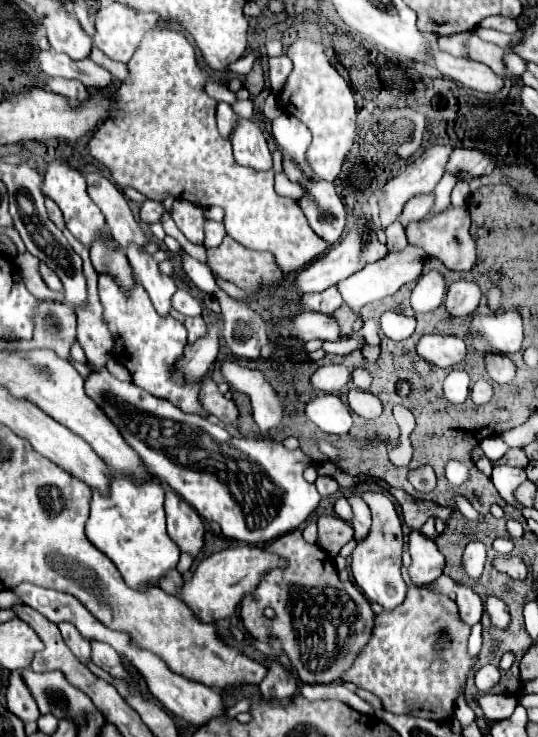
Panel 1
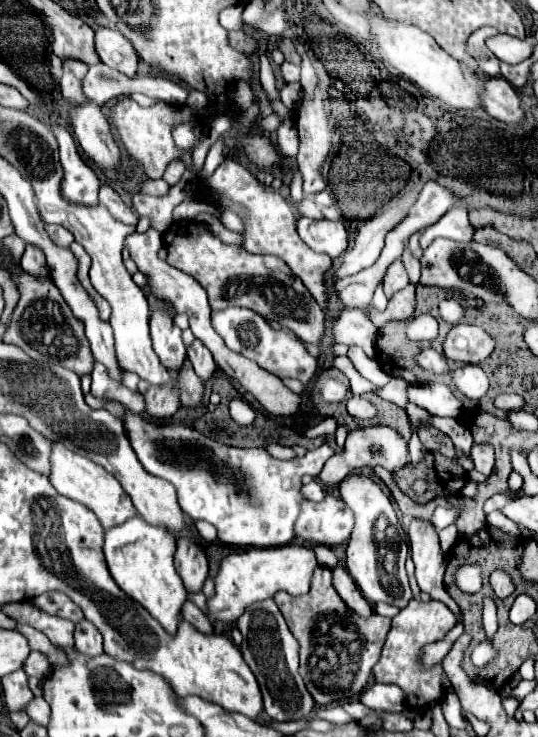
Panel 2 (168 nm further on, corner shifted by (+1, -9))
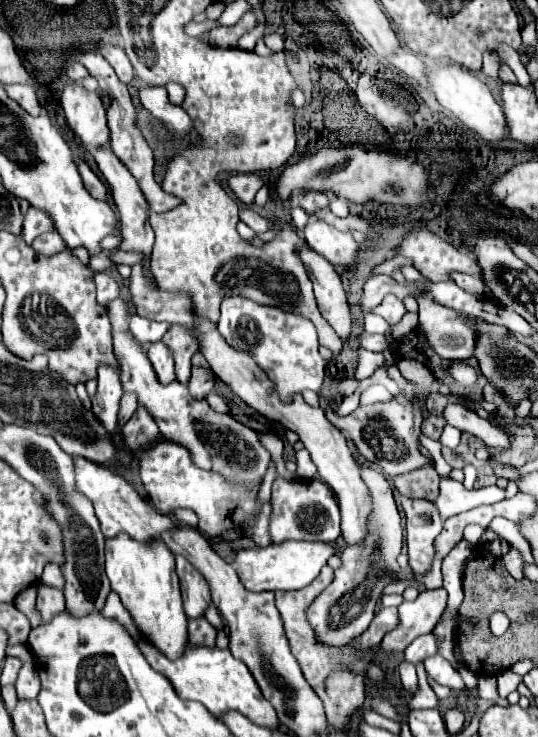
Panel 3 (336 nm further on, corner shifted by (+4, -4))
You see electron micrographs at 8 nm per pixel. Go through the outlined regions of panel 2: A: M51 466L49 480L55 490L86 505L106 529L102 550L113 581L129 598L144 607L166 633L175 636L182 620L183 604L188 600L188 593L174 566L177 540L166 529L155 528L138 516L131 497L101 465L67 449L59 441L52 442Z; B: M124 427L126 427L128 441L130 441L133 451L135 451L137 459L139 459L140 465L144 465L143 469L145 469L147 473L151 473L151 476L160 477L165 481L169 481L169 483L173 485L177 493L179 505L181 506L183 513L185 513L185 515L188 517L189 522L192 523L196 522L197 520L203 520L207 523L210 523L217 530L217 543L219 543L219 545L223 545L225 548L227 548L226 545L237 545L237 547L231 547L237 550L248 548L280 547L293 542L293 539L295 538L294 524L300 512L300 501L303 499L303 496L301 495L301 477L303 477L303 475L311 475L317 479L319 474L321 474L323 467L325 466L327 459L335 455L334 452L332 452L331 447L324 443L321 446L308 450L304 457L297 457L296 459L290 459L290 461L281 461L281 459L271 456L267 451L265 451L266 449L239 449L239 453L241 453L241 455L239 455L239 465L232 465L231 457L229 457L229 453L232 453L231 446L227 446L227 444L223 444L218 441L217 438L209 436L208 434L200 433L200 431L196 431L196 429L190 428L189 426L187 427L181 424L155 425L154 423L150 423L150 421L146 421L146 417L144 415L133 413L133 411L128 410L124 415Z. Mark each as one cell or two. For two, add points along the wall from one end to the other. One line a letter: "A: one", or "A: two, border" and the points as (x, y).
A: two, border (137, 516), (127, 518), (122, 523), (106, 530)
B: one

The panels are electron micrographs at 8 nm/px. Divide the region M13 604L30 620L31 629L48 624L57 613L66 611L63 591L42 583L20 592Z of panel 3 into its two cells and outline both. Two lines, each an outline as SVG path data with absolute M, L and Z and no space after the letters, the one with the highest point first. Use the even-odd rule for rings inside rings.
M38 583L35 608L39 613L39 625L48 624L57 613L66 611L63 591Z
M37 585L29 586L14 599L14 606L30 620L31 629L39 627L39 613L35 608L37 602Z

